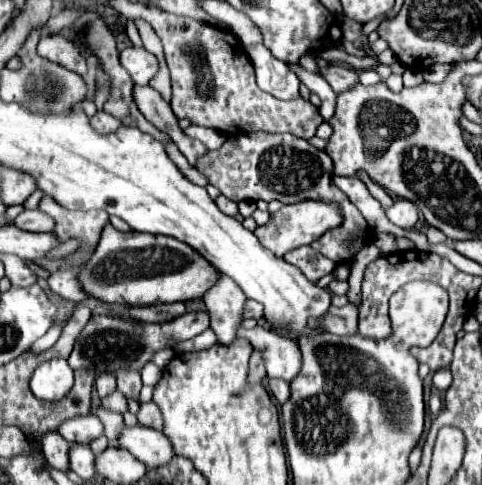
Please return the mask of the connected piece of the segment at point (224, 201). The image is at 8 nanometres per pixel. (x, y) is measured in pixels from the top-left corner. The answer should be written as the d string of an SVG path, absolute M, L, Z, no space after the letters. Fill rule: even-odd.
M222 194L216 198L216 204L218 204L218 208L222 208L222 212L226 212L228 216L236 216L236 214L238 214L236 202L232 202L230 198L226 198L226 196L222 196Z

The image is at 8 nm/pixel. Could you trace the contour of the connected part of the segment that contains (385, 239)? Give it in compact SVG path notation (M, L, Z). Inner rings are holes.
M376 234L374 236L374 244L384 252L384 254L390 254L390 252L396 252L396 246L394 246L394 236L392 234Z

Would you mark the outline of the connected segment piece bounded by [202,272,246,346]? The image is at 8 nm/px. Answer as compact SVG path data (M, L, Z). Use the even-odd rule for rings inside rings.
M218 274L216 284L202 296L210 312L210 328L216 332L220 344L230 344L236 338L236 328L242 324L242 304L246 294L226 274Z

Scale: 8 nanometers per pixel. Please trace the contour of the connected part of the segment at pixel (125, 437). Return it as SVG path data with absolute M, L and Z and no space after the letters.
M146 426L124 428L120 446L124 446L148 468L162 468L170 464L174 458L174 448L170 440L162 432L154 428L146 428Z

